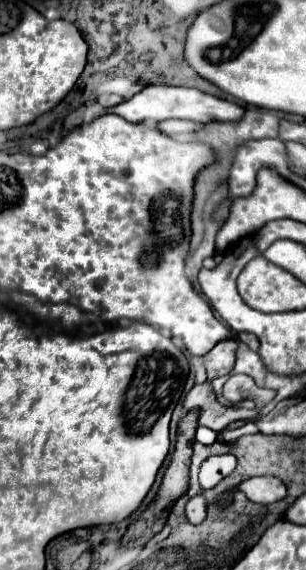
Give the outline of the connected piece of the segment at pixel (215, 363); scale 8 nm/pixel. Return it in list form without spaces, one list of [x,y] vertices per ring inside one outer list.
[[[233,339],[219,341],[203,359],[205,359],[205,369],[209,379],[229,375],[235,365],[235,347],[237,343]]]

